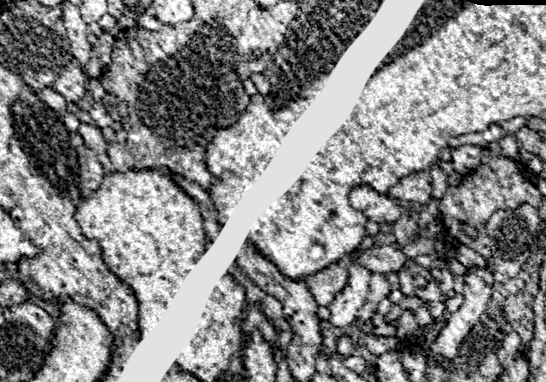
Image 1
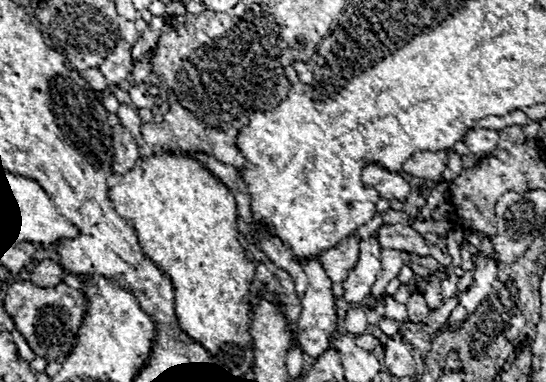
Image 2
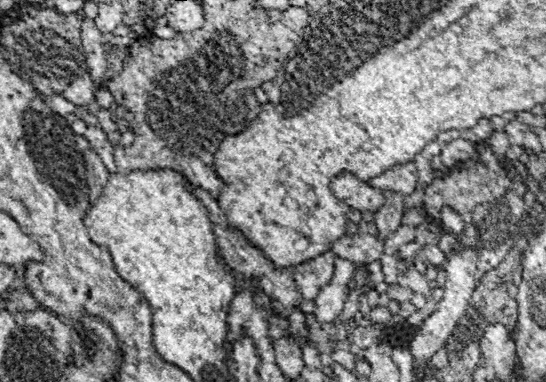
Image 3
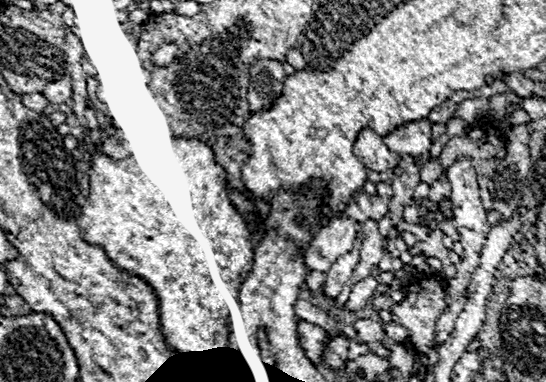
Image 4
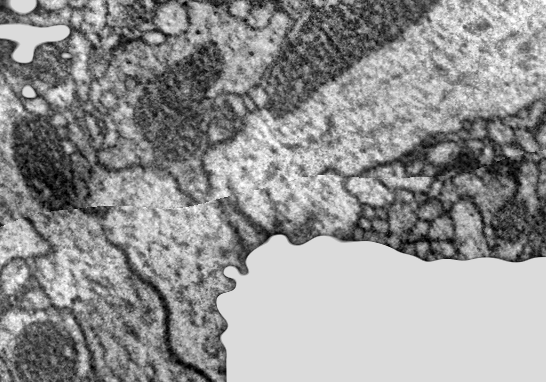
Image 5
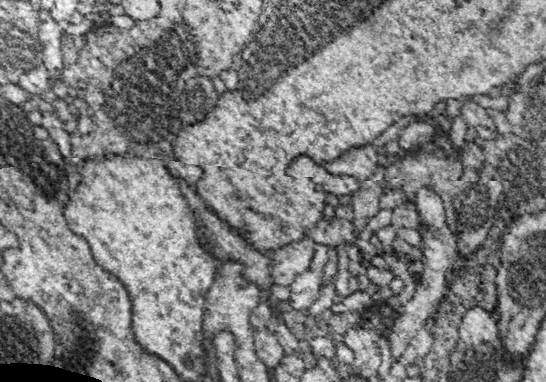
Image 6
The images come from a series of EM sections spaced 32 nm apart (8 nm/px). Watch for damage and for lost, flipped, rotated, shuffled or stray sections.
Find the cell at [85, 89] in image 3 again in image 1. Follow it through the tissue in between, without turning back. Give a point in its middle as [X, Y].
[73, 84]

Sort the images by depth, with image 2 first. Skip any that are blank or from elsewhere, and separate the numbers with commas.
2, 1, 3, 6, 5, 4

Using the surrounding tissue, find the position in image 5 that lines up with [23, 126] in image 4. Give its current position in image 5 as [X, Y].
[21, 129]

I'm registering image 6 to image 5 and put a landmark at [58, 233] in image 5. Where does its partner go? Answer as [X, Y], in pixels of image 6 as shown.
[21, 225]

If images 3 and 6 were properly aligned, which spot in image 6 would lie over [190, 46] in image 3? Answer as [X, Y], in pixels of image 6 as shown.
[146, 33]

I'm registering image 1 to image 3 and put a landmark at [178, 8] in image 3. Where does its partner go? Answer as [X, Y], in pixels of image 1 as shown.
[167, 1]

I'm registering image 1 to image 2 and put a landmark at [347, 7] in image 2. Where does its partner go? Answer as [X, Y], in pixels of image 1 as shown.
[301, 15]

